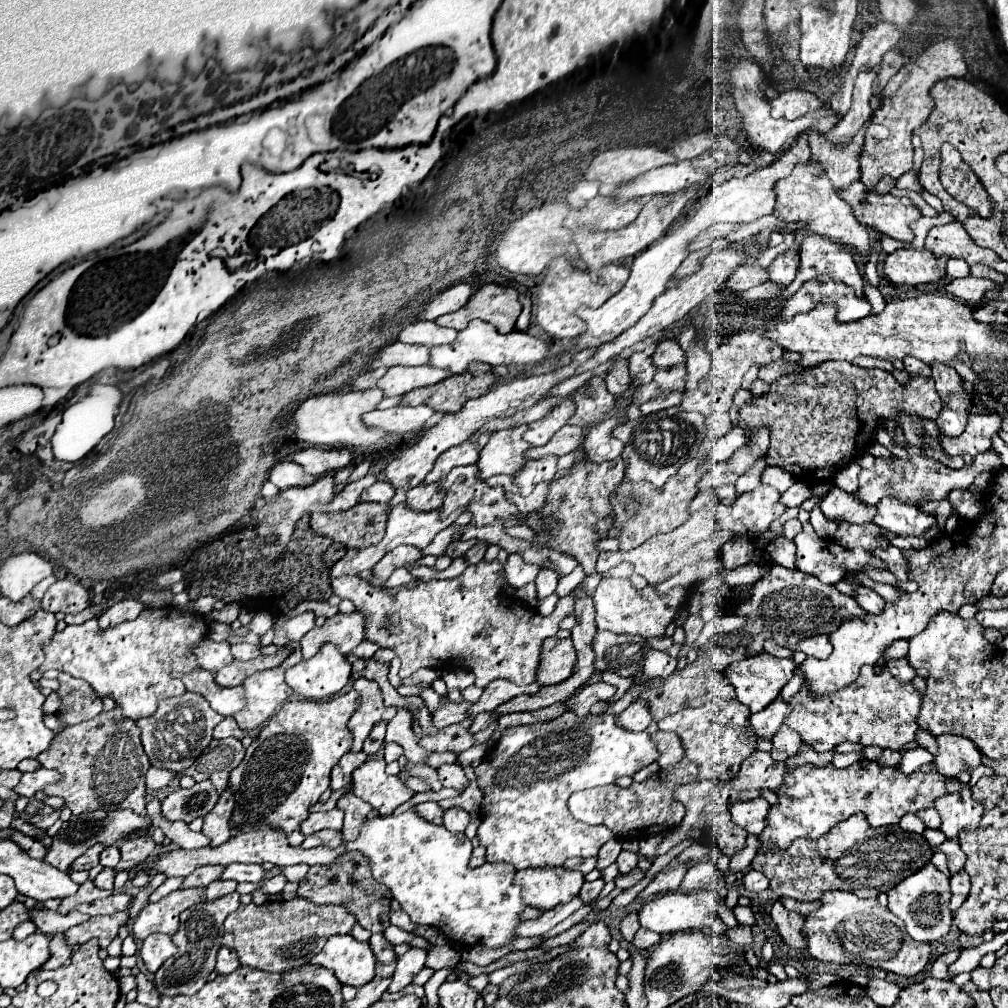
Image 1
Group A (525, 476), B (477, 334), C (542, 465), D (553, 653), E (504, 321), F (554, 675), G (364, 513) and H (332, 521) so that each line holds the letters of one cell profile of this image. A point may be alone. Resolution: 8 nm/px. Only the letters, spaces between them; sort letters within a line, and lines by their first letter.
A C
B
D F
E
G H

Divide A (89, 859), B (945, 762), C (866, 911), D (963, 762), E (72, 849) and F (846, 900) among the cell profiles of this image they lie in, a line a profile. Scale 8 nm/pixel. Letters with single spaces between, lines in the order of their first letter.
A
B D
C F
E

